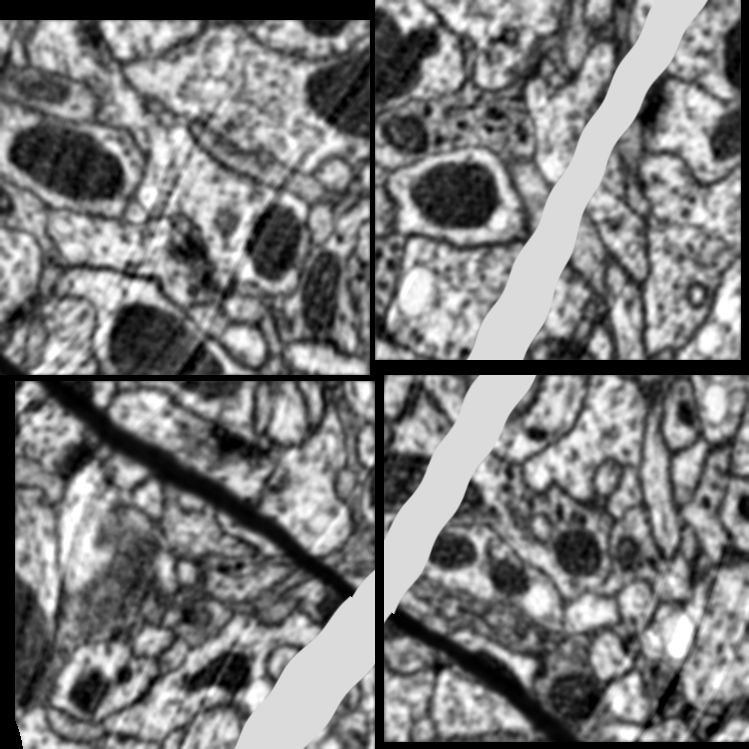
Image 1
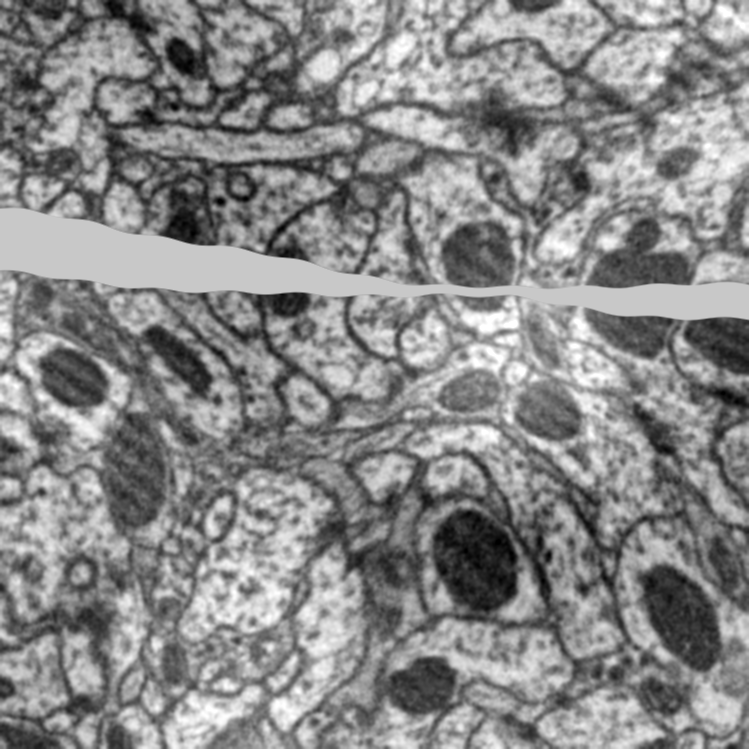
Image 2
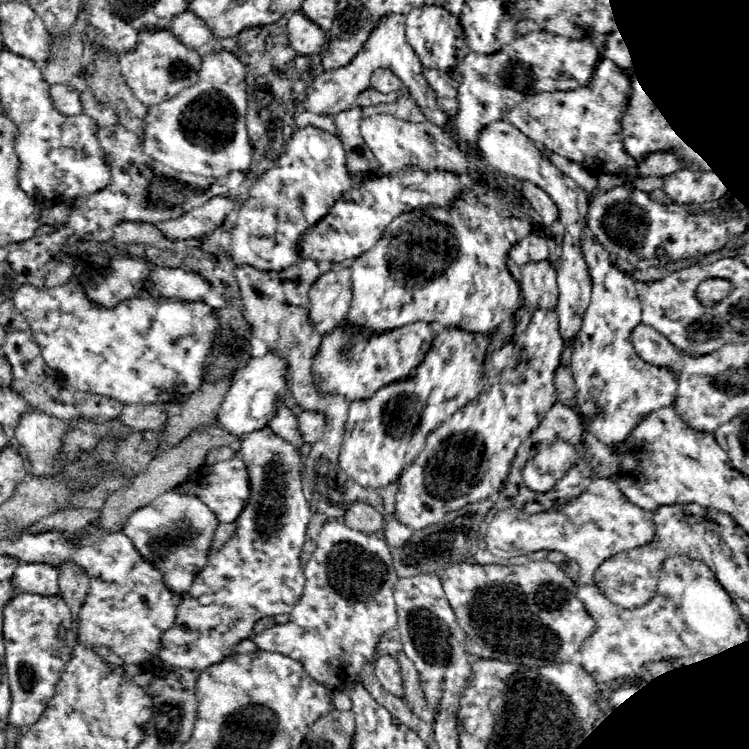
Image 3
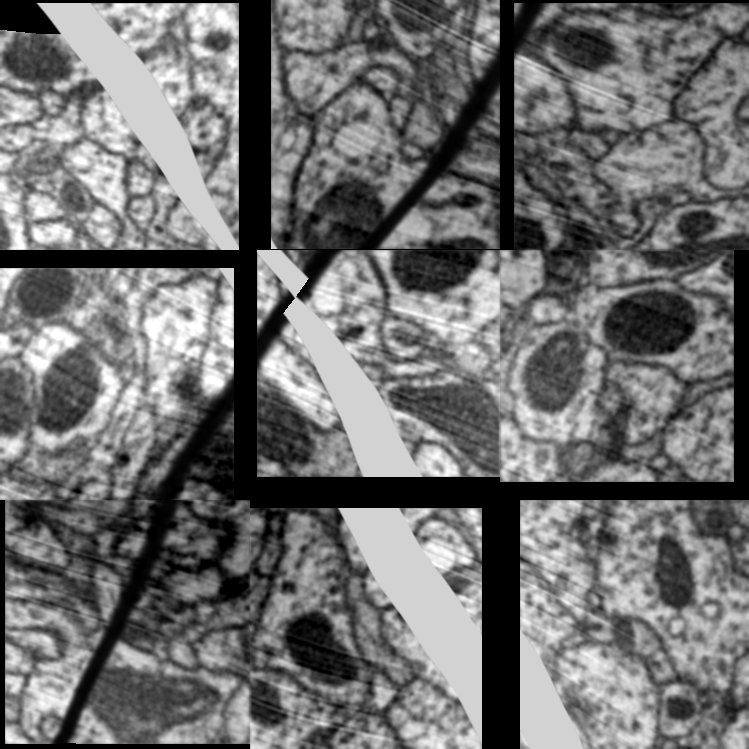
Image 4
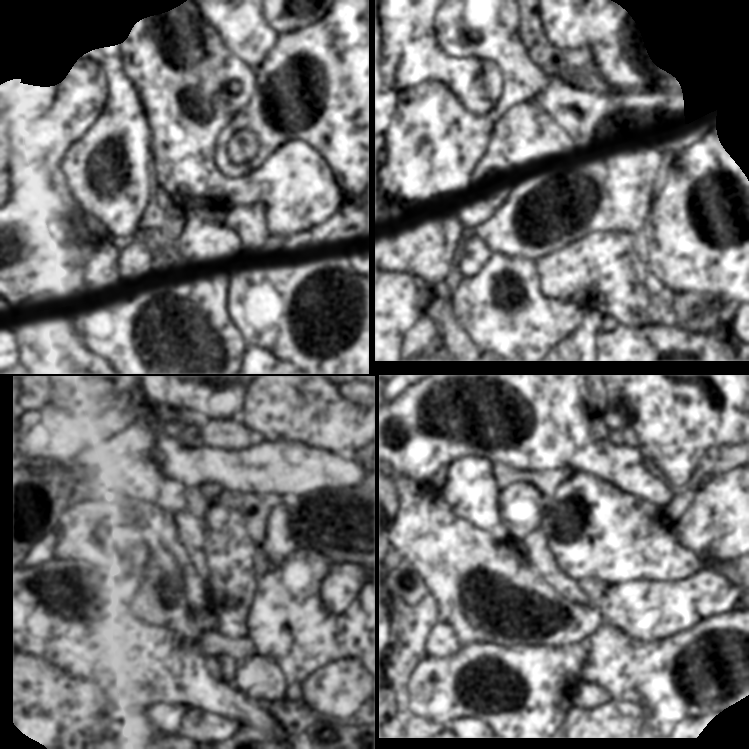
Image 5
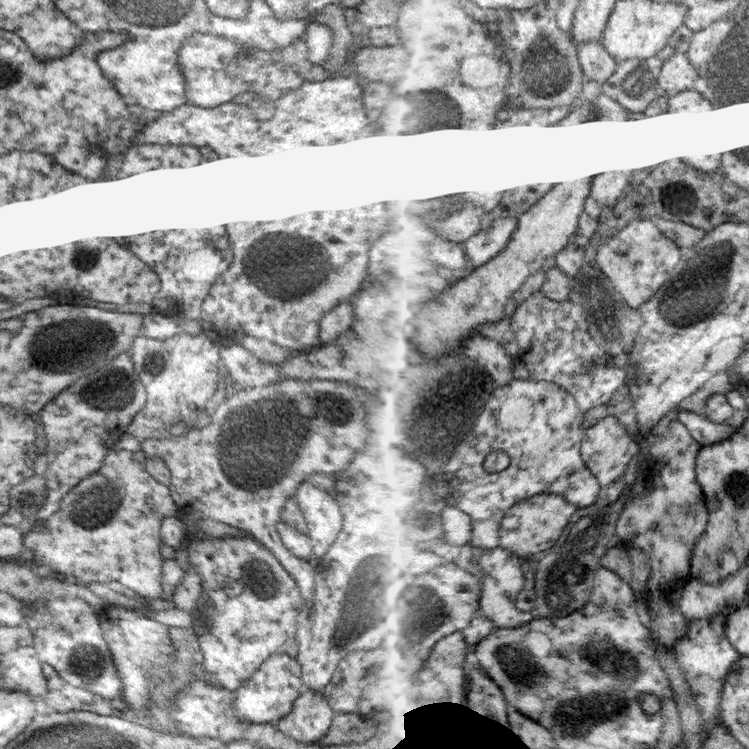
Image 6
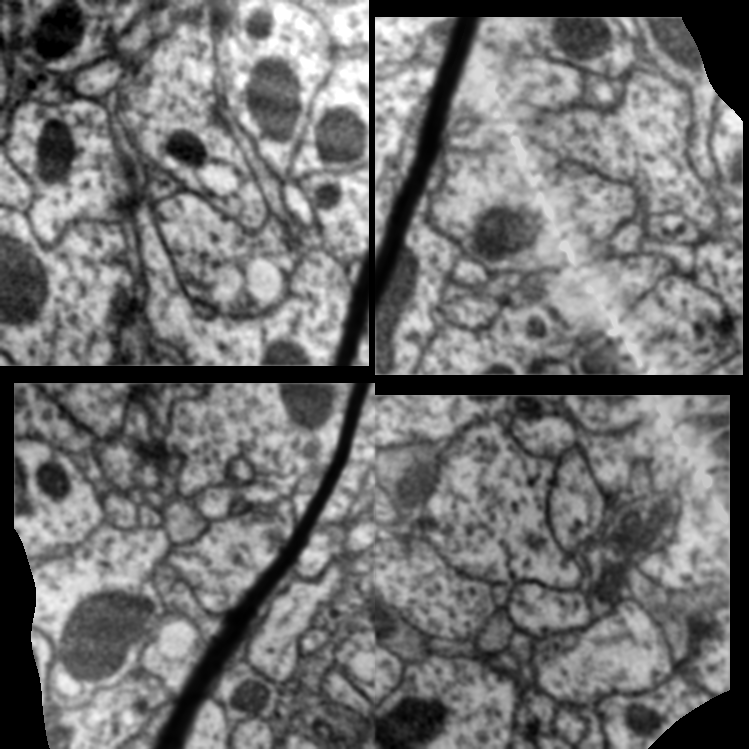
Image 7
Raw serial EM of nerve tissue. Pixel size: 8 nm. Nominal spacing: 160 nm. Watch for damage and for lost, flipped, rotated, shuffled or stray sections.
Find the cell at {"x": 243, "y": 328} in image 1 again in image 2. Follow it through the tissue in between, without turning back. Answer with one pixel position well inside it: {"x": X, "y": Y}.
{"x": 455, "y": 474}

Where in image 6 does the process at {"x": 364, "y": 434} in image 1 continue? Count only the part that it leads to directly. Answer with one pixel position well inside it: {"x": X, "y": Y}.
{"x": 488, "y": 243}

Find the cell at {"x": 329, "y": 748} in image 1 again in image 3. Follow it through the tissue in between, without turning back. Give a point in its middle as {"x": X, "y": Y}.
{"x": 61, "y": 163}

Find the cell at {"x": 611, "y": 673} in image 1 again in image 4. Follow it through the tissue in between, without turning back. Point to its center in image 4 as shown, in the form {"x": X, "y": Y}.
{"x": 58, "y": 232}

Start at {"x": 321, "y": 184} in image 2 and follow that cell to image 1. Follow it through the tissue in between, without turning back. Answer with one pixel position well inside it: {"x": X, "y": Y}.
{"x": 612, "y": 419}

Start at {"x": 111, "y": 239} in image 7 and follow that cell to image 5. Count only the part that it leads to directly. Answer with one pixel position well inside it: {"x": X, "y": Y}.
{"x": 318, "y": 84}

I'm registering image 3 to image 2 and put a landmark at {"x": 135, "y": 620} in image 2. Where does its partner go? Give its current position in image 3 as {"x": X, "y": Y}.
{"x": 10, "y": 241}

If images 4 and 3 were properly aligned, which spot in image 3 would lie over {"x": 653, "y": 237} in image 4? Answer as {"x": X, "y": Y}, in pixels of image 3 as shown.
{"x": 505, "y": 566}

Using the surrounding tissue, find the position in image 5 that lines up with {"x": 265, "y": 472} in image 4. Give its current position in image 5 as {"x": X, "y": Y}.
{"x": 368, "y": 565}

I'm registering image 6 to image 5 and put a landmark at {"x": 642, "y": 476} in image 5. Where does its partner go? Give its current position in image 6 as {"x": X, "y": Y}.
{"x": 182, "y": 580}

